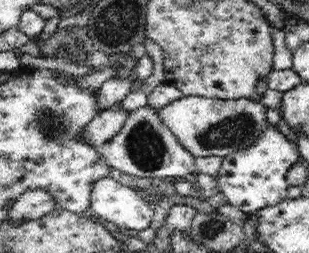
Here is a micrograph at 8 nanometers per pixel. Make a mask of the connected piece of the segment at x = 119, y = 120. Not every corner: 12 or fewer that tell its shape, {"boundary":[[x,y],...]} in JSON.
{"boundary":[[120,102],[101,110],[80,138],[98,149],[124,127]]}

